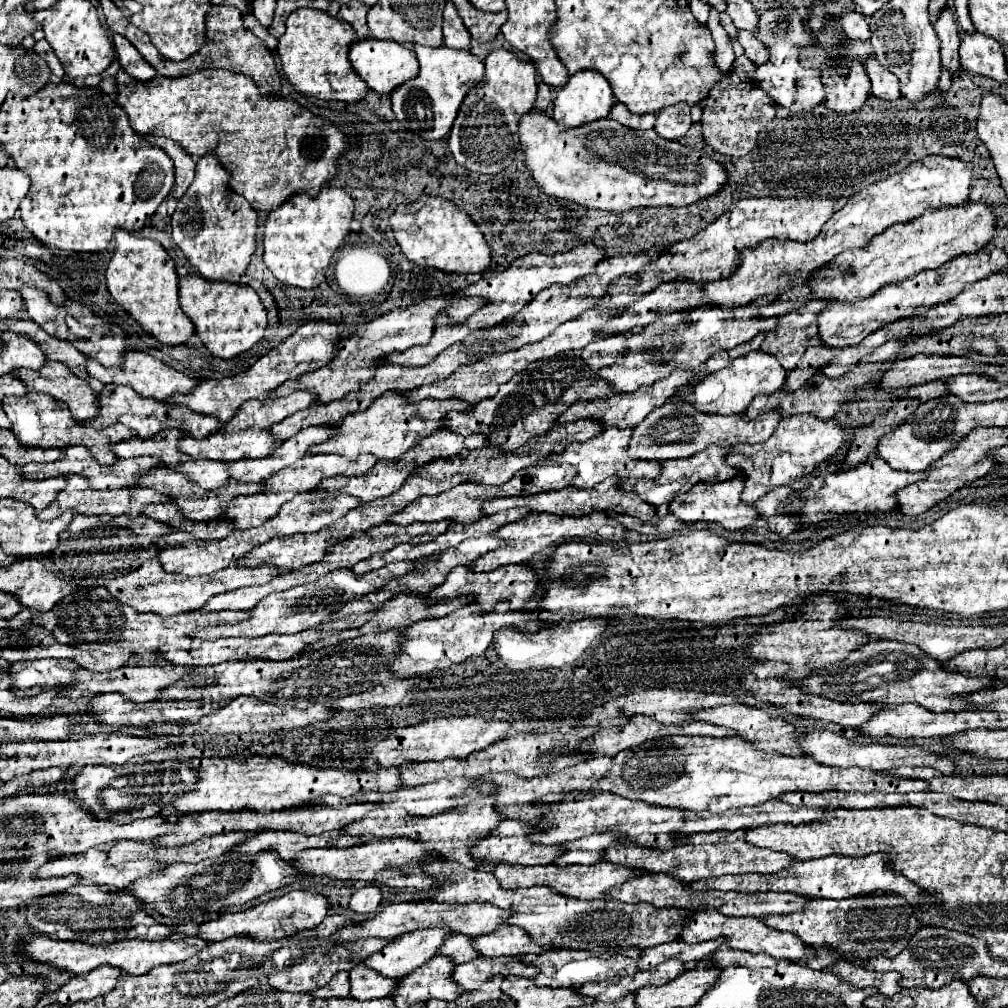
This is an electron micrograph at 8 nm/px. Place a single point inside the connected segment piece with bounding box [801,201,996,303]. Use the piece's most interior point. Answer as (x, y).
(903, 250)

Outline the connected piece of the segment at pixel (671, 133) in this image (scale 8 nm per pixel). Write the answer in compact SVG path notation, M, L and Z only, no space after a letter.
M680 103L680 105L672 105L668 109L662 109L658 113L654 131L658 135L662 135L664 139L680 139L686 135L686 131L690 129L692 119L690 119L690 105L688 103Z

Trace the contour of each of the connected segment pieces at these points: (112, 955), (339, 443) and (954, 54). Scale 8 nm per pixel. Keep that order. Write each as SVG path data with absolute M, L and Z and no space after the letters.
M28 935L22 941L22 949L26 957L36 961L48 961L64 971L84 975L100 965L112 965L120 967L122 971L130 975L142 975L158 965L170 965L186 961L186 957L196 955L200 949L206 949L210 943L200 937L168 937L164 941L118 941L118 943L102 943L102 945L88 945L80 941L60 941L50 939L46 935Z
M384 393L384 397L378 397L366 411L354 413L344 417L338 423L338 433L316 447L310 449L310 453L338 453L348 459L356 459L362 453L372 453L378 459L394 461L400 455L404 455L408 449L412 449L420 439L430 437L444 425L444 417L450 411L464 411L468 413L472 405L464 401L414 401L410 403L406 399L406 393Z
M950 7L940 11L940 17L934 23L934 31L938 33L942 41L942 67L948 69L950 73L960 71L960 57L958 57L958 47L960 47L960 33L956 25L956 17Z

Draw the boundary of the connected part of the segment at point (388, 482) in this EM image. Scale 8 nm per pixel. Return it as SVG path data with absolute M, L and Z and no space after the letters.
M406 465L402 469L390 469L381 466L366 473L362 477L334 477L334 479L324 479L316 489L324 491L344 491L348 495L358 497L360 501L368 503L378 497L388 497L396 493L402 483L412 475L413 469L420 466Z

